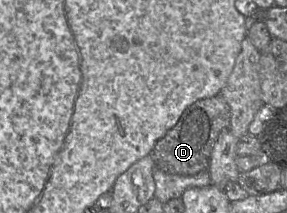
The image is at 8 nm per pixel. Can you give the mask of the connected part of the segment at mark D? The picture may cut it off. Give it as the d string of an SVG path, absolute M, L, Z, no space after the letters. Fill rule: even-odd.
M221 94L194 102L184 110L175 126L156 142L150 154L156 168L182 176L194 176L208 170L213 147L230 125L230 108Z

